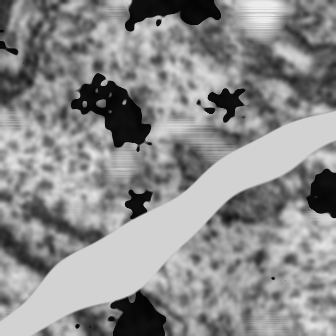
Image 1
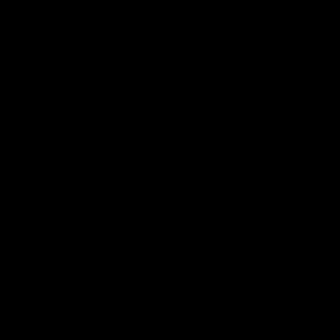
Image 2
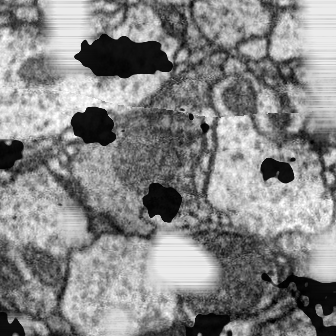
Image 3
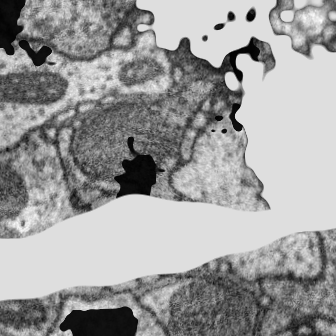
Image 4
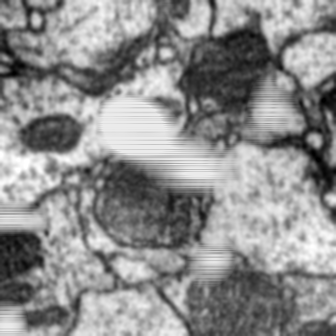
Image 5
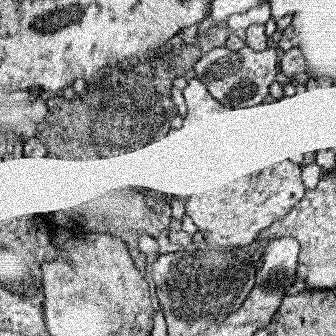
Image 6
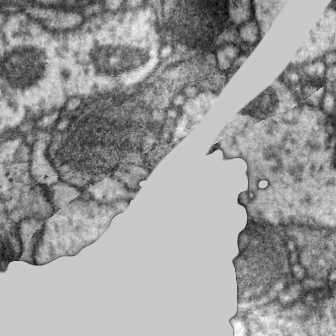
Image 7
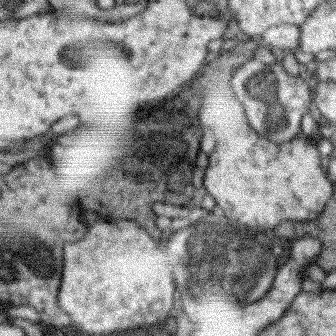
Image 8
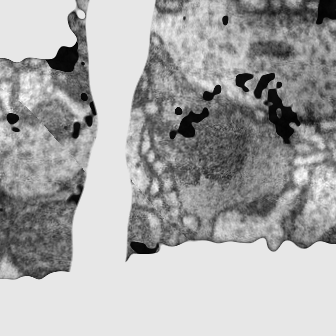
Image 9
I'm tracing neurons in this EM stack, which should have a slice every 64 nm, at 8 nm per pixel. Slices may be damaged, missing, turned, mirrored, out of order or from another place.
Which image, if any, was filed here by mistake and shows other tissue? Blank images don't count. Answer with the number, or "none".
1

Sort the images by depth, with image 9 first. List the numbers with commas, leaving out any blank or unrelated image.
9, 6, 8, 3, 7, 5, 4

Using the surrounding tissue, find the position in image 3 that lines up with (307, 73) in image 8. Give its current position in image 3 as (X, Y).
(279, 83)

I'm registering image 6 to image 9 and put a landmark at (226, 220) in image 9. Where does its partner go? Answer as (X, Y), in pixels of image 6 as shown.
(114, 241)

